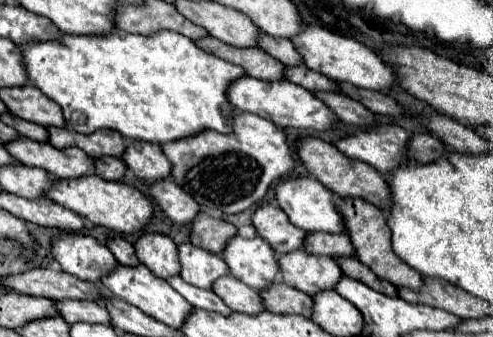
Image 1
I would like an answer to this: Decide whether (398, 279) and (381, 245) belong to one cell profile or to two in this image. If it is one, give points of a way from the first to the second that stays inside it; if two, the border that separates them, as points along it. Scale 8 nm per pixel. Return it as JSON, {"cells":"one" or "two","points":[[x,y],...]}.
{"cells":"one","points":[[382,264]]}

